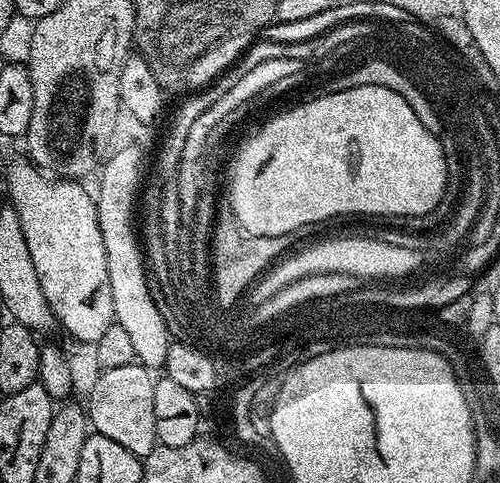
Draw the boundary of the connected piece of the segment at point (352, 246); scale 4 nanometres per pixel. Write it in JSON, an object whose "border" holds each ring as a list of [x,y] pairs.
{"border":[[[346,235],[343,239],[322,239],[319,243],[304,248],[303,251],[291,250],[269,271],[263,271],[258,276],[254,286],[248,292],[251,308],[257,309],[260,305],[264,305],[290,283],[313,275],[355,275],[359,281],[366,281],[366,279],[390,281],[390,271],[384,271],[384,249],[388,249],[388,241],[385,238],[365,239],[362,235]]]}

